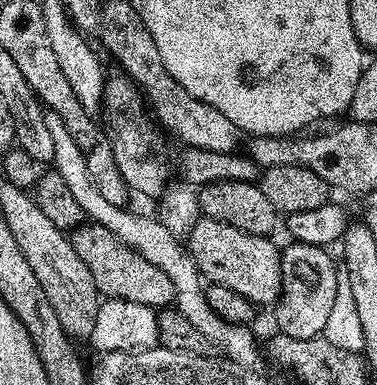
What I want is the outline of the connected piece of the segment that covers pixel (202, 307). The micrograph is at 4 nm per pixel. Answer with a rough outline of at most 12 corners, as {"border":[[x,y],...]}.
{"border":[[46,112],[53,169],[87,219],[172,280],[173,305],[215,351],[257,367],[249,325],[210,307],[179,235],[108,204],[64,120]]}

